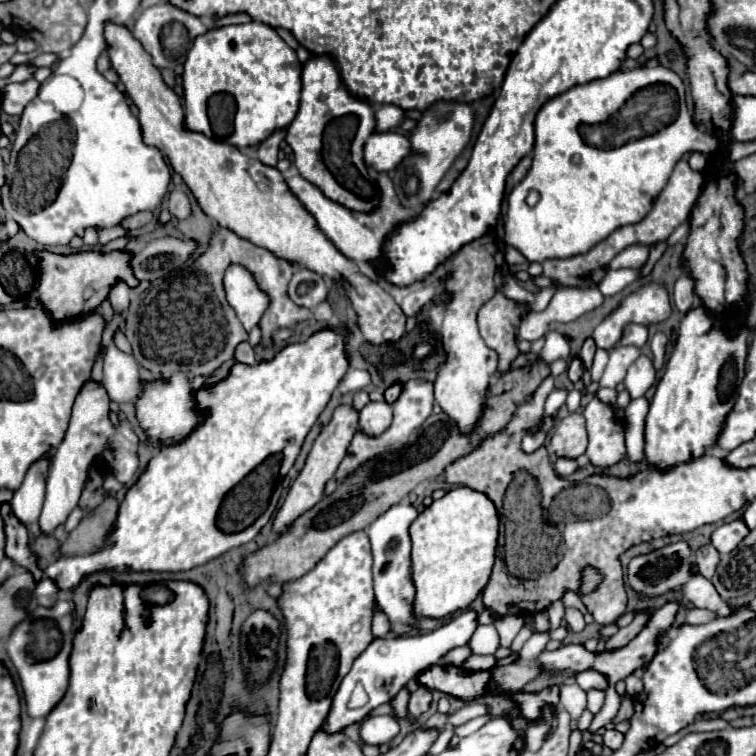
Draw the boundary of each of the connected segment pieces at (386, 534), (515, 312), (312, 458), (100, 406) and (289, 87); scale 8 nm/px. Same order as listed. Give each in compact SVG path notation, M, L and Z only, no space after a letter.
M394 504L386 510L374 524L368 526L368 536L374 552L374 594L376 604L388 614L394 624L394 630L404 636L418 634L408 624L416 618L412 616L412 608L408 608L408 600L412 600L412 584L408 584L408 564L410 564L410 536L408 526L416 520L418 510L412 504Z
M498 292L484 308L478 312L478 326L484 342L498 352L500 366L498 370L508 372L512 360L518 356L516 336L518 326L524 316L524 306L508 300L502 292Z
M340 404L330 422L322 428L322 432L318 434L306 464L302 468L302 472L298 474L298 478L294 480L294 484L290 486L290 492L274 520L274 532L284 532L284 528L288 528L288 524L292 524L292 520L296 520L296 516L300 516L300 512L306 512L308 508L312 508L312 504L318 504L322 500L322 492L324 492L324 484L334 476L338 464L342 462L342 458L346 456L346 450L354 438L354 434L358 432L358 410L354 410L350 404Z
M92 378L86 380L80 394L76 396L68 432L66 432L58 452L54 454L52 468L50 468L50 474L46 480L46 498L44 498L44 508L42 508L42 514L38 520L42 532L52 532L58 524L64 524L68 514L78 506L82 488L88 478L88 468L92 466L92 460L96 460L96 452L100 452L100 448L104 448L104 444L108 444L110 436L114 436L114 428L108 420L108 412L110 412L110 398L108 398L104 384L96 382Z
M246 22L208 30L194 40L184 64L184 124L236 148L256 146L294 120L300 104L300 72L296 52L268 24Z

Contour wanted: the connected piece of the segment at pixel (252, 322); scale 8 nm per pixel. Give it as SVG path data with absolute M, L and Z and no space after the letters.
M230 264L224 274L224 290L228 304L234 308L244 328L250 332L258 326L270 306L270 296L258 286L254 274L242 264Z

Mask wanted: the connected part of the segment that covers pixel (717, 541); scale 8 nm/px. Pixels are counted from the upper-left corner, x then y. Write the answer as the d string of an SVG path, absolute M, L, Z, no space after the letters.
M734 520L734 522L728 522L728 524L722 524L718 526L714 532L712 532L712 546L720 552L720 554L726 554L726 552L732 552L740 542L742 538L748 534L750 530L746 528L746 524L742 520Z

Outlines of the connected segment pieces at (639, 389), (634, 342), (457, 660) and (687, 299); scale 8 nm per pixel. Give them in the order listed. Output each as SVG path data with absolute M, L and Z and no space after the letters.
M640 354L638 360L628 368L624 384L626 384L626 390L630 392L630 396L634 400L634 398L644 396L646 390L654 384L654 380L656 380L656 370L654 370L650 358Z
M628 324L628 328L624 330L624 336L622 336L622 344L624 346L636 346L636 348L642 348L648 340L648 328L640 326L640 324Z
M464 646L464 648L454 648L452 652L448 652L448 656L444 656L444 662L450 662L450 664L454 664L454 666L460 666L470 654L472 654L472 652L468 650L468 646Z
M688 274L680 276L676 280L676 286L674 286L674 302L678 306L680 312L688 312L690 308L694 308L698 304L698 296L694 292L696 288L696 280Z

